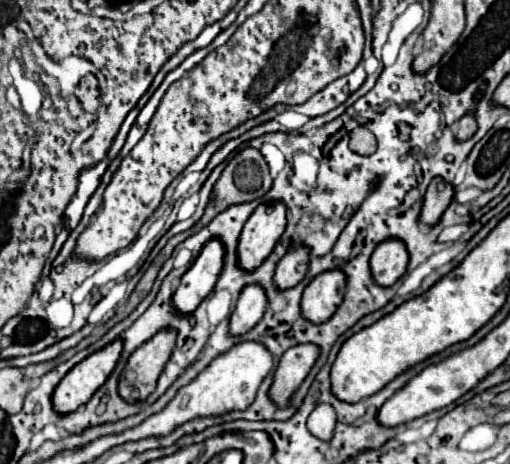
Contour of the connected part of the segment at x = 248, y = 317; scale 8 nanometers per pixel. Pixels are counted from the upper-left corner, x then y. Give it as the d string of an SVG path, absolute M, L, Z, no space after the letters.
M247 285L235 305L235 311L229 319L229 331L231 335L245 335L251 327L259 323L267 309L267 297L265 291L259 285Z

